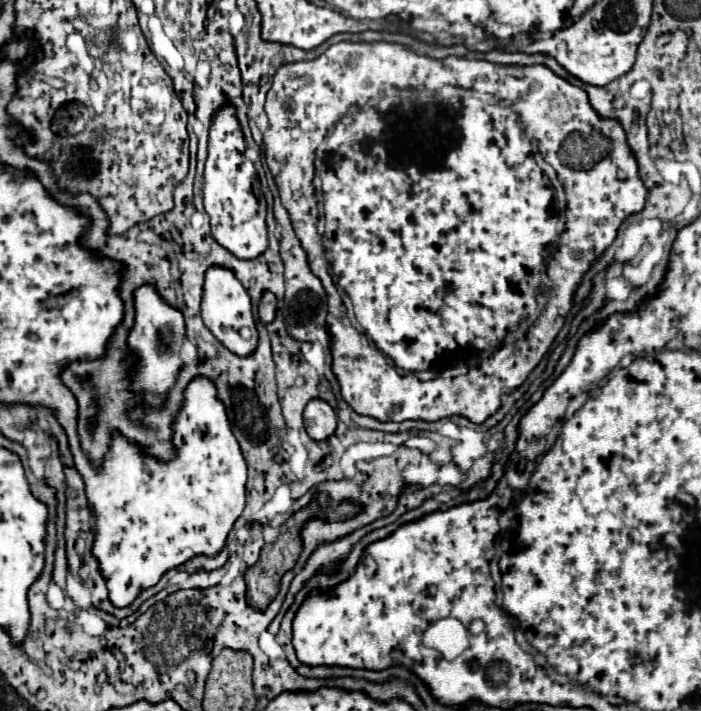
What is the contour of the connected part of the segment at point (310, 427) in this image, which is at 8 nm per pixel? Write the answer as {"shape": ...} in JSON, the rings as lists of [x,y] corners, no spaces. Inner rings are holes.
{"shape":[[[312,399],[304,409],[304,425],[312,439],[324,441],[336,431],[336,411],[322,399]]]}

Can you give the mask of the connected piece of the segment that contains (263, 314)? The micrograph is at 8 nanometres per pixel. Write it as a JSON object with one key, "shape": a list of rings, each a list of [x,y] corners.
{"shape":[[[264,293],[258,305],[258,315],[264,323],[272,323],[272,319],[276,317],[276,297],[272,293]]]}

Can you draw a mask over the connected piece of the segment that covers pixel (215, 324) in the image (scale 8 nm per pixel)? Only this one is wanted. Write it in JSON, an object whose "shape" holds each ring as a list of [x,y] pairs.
{"shape":[[[210,267],[206,271],[204,297],[202,297],[202,319],[204,319],[204,325],[212,331],[212,335],[232,353],[240,357],[248,357],[252,355],[252,351],[256,351],[258,331],[254,325],[254,317],[252,317],[250,297],[232,271],[222,269],[222,267]]]}

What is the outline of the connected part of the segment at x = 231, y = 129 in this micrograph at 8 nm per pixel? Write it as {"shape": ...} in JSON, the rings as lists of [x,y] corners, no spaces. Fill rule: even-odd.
{"shape":[[[226,105],[216,113],[210,127],[208,159],[204,169],[204,209],[210,215],[212,237],[238,259],[256,259],[268,249],[266,231],[266,199],[254,163],[244,155],[246,145],[234,115],[234,107]]]}

